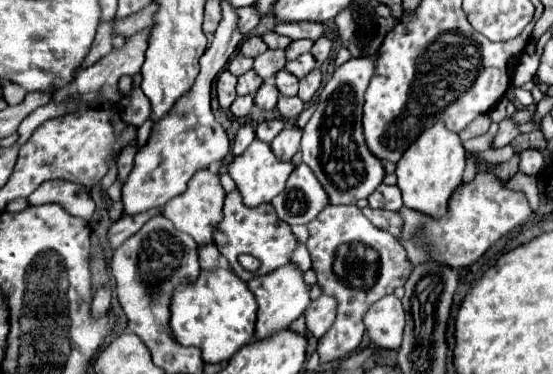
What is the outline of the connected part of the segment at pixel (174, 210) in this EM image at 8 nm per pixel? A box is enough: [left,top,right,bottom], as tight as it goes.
[164,169,224,243]

